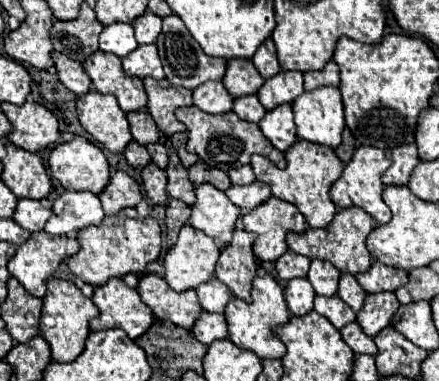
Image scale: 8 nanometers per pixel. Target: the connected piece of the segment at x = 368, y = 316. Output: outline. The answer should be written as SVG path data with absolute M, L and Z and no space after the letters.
M374 293L368 295L364 301L364 307L358 311L358 325L362 331L370 337L378 335L384 327L390 325L390 319L394 317L394 311L400 307L394 293Z

